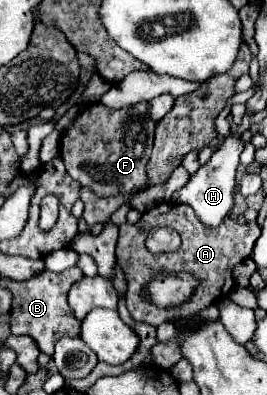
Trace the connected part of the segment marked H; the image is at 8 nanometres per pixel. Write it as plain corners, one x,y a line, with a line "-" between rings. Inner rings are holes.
230,131
224,139
222,139
222,145
218,147
218,151
210,157
210,161
200,167
190,179
188,183
178,189
172,199
178,201
178,203
186,203
194,209
194,213
198,215
200,223
206,227
206,229
214,229
218,227
234,209
236,201
234,201
234,189
236,189
236,169
238,169
238,157
244,149
244,143
242,143
242,137
236,135
234,131

